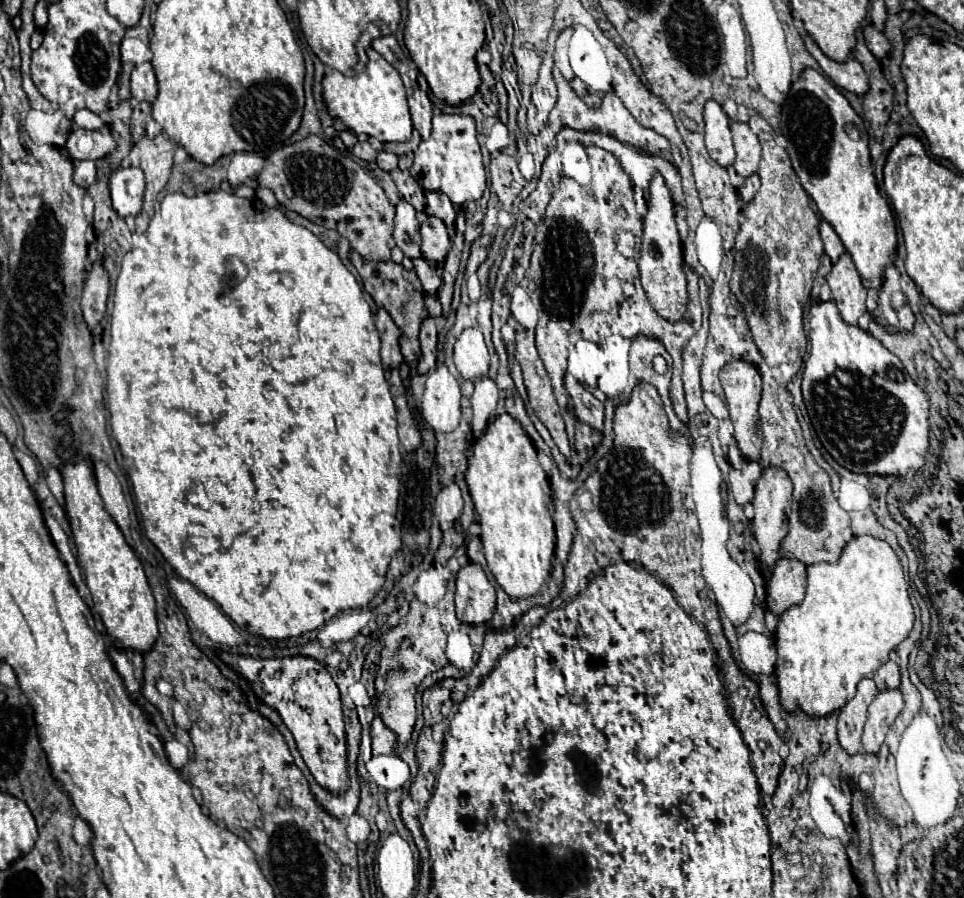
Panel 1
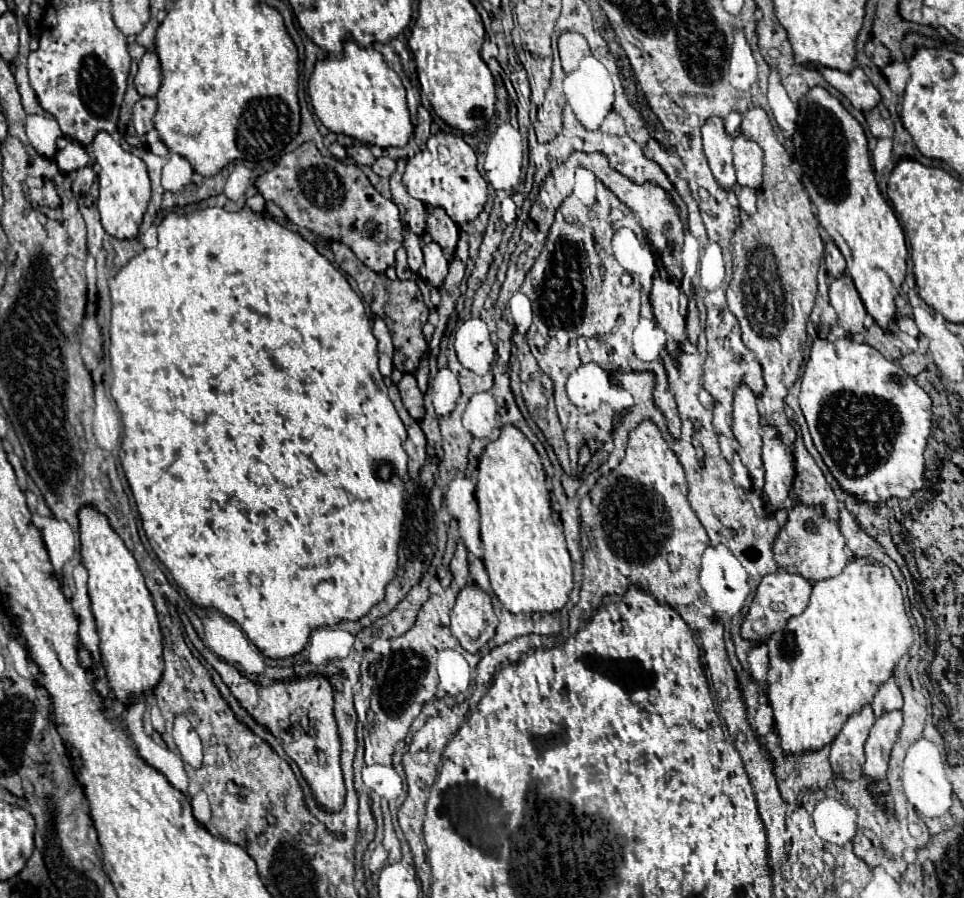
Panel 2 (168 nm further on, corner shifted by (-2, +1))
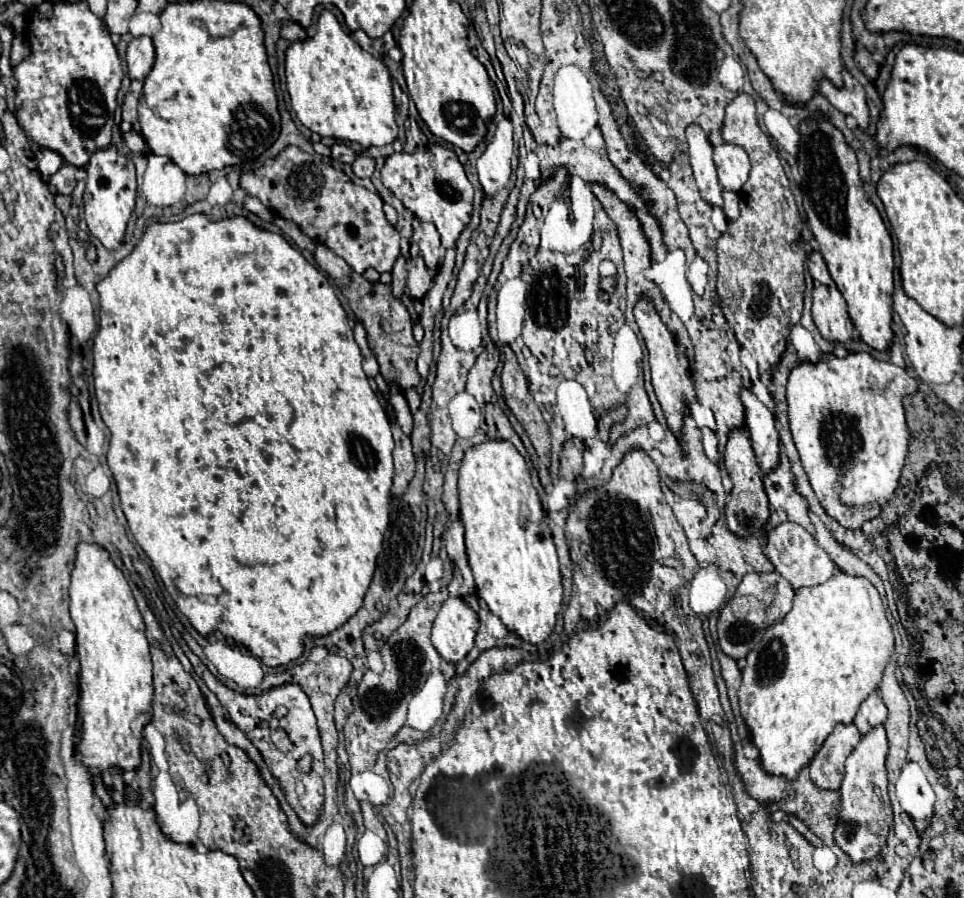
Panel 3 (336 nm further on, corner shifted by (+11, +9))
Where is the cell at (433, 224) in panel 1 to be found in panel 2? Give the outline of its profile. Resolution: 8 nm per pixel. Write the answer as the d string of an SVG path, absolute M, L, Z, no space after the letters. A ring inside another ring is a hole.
M424 243L422 245L424 251L424 267L426 267L426 283L430 287L440 287L446 279L448 273L448 261L444 257L444 251L434 243Z

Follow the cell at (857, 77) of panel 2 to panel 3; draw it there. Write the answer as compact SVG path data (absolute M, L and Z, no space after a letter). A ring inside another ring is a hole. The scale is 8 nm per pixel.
M843 69L843 87L835 87L829 79L819 81L819 91L829 99L833 107L843 111L845 115L853 115L859 123L861 129L867 129L869 125L869 109L867 109L867 99L865 99L865 89L857 79Z

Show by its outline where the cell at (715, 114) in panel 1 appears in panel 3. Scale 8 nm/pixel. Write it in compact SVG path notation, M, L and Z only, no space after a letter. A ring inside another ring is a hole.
M701 125L687 127L687 143L689 143L689 161L693 167L693 175L701 197L709 205L723 207L723 187L717 179L717 169L713 167L713 145L709 135L703 131Z

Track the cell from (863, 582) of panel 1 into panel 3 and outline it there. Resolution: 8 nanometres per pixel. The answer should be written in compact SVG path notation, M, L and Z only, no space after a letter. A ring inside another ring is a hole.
M837 571L833 579L817 587L797 589L793 609L779 623L771 625L753 651L749 651L739 687L741 715L753 733L763 769L771 775L795 779L801 767L819 751L833 727L837 723L851 723L861 701L879 687L893 647L895 635L891 623L887 621L881 595L869 579Z

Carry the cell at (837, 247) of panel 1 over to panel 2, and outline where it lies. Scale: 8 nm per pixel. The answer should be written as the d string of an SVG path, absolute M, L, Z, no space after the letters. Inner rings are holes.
M830 241L830 243L826 243L824 249L826 249L826 255L824 255L826 273L828 273L832 279L844 277L844 273L846 273L846 261L842 259L842 253L838 251L838 247Z

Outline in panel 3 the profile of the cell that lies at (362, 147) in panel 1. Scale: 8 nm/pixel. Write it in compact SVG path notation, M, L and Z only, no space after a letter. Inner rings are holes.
M335 143L331 147L331 157L337 159L337 161L343 161L343 163L349 163L351 165L353 159L357 157L357 153L349 145L345 145L345 143Z

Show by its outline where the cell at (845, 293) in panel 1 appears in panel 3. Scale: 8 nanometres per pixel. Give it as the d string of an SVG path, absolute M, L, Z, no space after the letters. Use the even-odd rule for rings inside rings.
M815 285L813 289L813 321L827 341L847 341L853 335L853 323L847 313L847 303L837 287Z

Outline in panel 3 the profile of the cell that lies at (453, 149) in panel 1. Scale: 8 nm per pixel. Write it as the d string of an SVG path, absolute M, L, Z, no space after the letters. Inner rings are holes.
M433 143L429 147L419 147L409 153L393 153L387 157L381 169L381 181L391 189L403 205L413 211L421 221L429 221L437 227L443 247L453 247L459 233L465 229L473 207L473 185L469 183L463 165L459 163L453 149Z

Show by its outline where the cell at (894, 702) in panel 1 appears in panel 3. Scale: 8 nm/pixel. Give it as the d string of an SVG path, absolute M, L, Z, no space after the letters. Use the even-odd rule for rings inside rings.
M877 725L861 737L857 747L845 761L845 777L839 789L841 811L837 817L839 823L835 829L835 843L851 857L853 863L877 857L887 839L887 831L893 823L893 809L887 795L885 755L887 755L887 733L883 725Z

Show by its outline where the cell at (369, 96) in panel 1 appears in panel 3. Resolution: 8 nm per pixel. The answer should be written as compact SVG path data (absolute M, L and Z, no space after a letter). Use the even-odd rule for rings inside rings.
M329 11L321 13L317 25L315 37L293 43L285 59L287 91L299 121L321 137L357 141L363 147L393 143L397 123L391 77L385 63L363 51Z

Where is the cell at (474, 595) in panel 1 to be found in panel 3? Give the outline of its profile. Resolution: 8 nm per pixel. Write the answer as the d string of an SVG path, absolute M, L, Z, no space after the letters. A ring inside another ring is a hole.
M449 597L433 621L433 645L447 661L461 661L475 641L479 617L463 597Z

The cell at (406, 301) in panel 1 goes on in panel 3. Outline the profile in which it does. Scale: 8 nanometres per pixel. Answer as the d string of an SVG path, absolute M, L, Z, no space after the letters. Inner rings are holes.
M321 243L315 249L315 261L319 263L321 269L325 269L335 279L335 283L343 289L343 295L349 299L353 313L357 315L359 321L363 321L363 325L367 329L369 347L379 361L381 375L385 377L385 381L387 383L393 381L401 389L419 385L419 375L417 375L417 365L415 365L417 355L419 355L419 343L415 341L413 331L411 331L411 315L409 315L407 307L403 305L403 301L393 295L391 285L381 283L381 281L377 281L377 283L367 281L363 275L355 273L345 263L345 259L335 255L333 251L329 251L329 247L325 247Z

